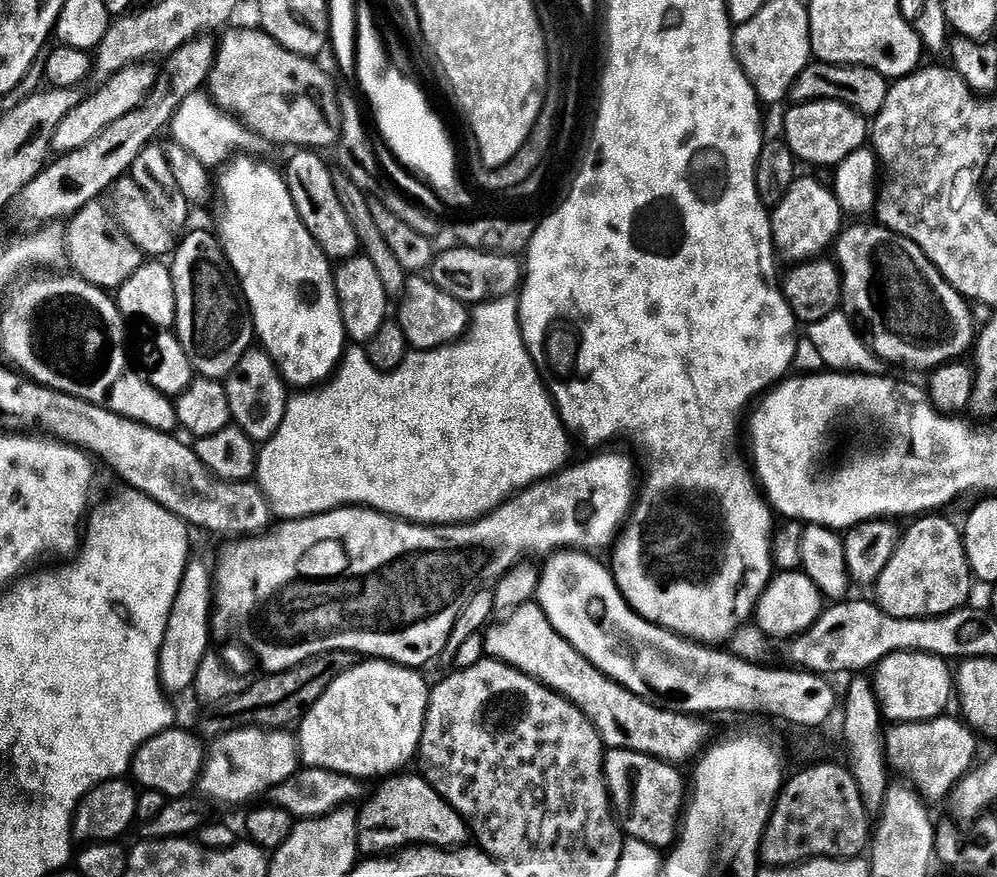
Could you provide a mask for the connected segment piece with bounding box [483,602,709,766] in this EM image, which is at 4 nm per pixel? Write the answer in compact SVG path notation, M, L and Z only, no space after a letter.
M539 603L520 605L499 622L501 624L493 623L483 633L485 653L491 659L509 664L522 674L553 688L578 705L592 719L609 749L625 748L677 766L683 765L683 760L695 761L705 751L709 740L703 719L661 708L602 674L577 648L570 646L558 630L554 630Z

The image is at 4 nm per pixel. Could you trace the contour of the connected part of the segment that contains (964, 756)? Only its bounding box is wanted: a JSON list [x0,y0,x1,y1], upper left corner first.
[884,714,978,801]

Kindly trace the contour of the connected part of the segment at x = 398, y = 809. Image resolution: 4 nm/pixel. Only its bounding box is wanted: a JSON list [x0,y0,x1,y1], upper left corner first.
[358,774,470,854]

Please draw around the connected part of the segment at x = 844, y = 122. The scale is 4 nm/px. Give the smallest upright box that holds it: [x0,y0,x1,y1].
[782,100,870,169]

